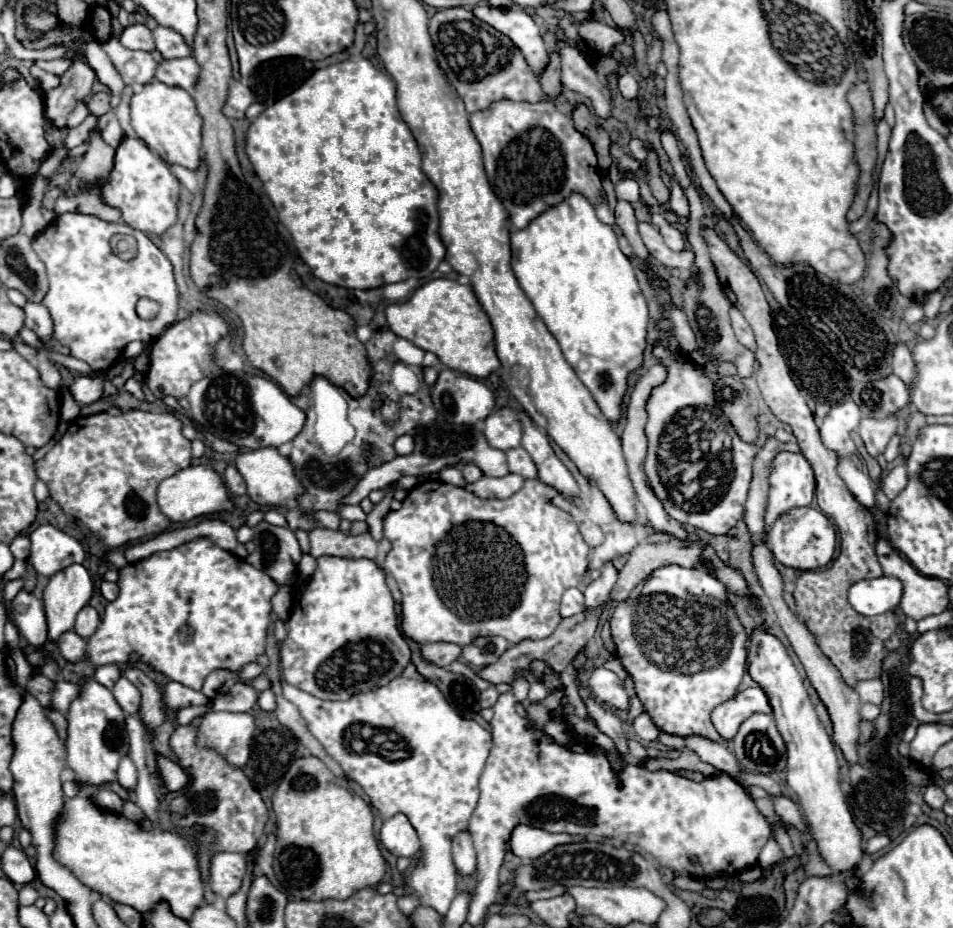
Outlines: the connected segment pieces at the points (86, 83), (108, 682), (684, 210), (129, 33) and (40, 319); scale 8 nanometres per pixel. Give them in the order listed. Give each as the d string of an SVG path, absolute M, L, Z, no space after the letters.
M74 61L74 65L60 77L60 85L44 91L46 119L56 129L66 127L72 109L92 93L94 81L94 71L84 61Z
M116 665L96 667L96 673L94 673L94 681L98 681L100 685L104 685L106 689L112 689L114 683L118 681L118 677L120 677L120 669Z
M678 181L672 183L672 191L670 191L670 209L672 209L678 217L688 217L688 199L686 199L682 187L678 185Z
M140 23L126 27L124 33L120 35L120 43L128 49L140 49L140 51L148 51L148 53L152 53L156 49L150 29Z
M28 301L24 305L24 325L30 327L38 337L50 337L52 335L52 319L48 309L42 303L32 303Z

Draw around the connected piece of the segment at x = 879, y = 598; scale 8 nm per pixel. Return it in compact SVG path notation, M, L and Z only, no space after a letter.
M878 577L858 581L850 587L850 605L862 615L880 615L898 607L902 597L902 585L896 577Z

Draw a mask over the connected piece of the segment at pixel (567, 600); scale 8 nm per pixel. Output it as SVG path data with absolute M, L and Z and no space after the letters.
M572 587L562 595L562 603L560 603L560 615L562 617L572 617L576 613L584 611L584 595L580 589Z

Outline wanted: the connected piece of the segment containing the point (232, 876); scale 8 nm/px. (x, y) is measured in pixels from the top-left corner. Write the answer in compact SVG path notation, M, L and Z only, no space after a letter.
M216 853L210 865L210 887L220 897L230 897L242 885L246 875L246 861L242 853Z

